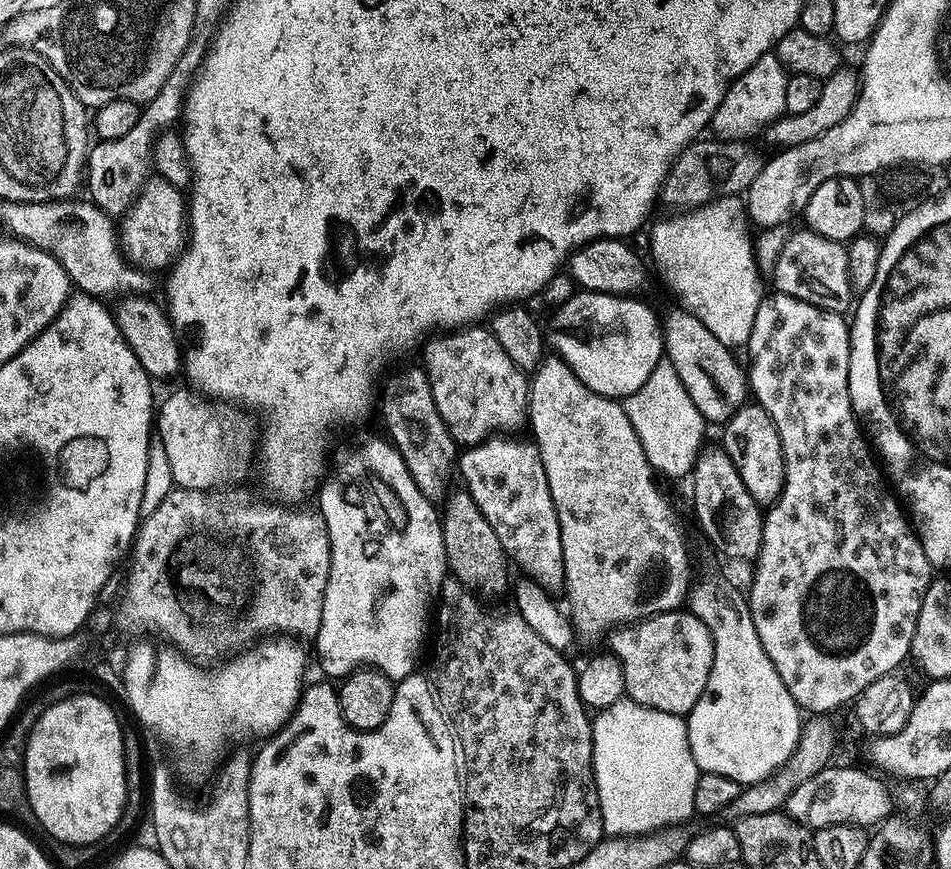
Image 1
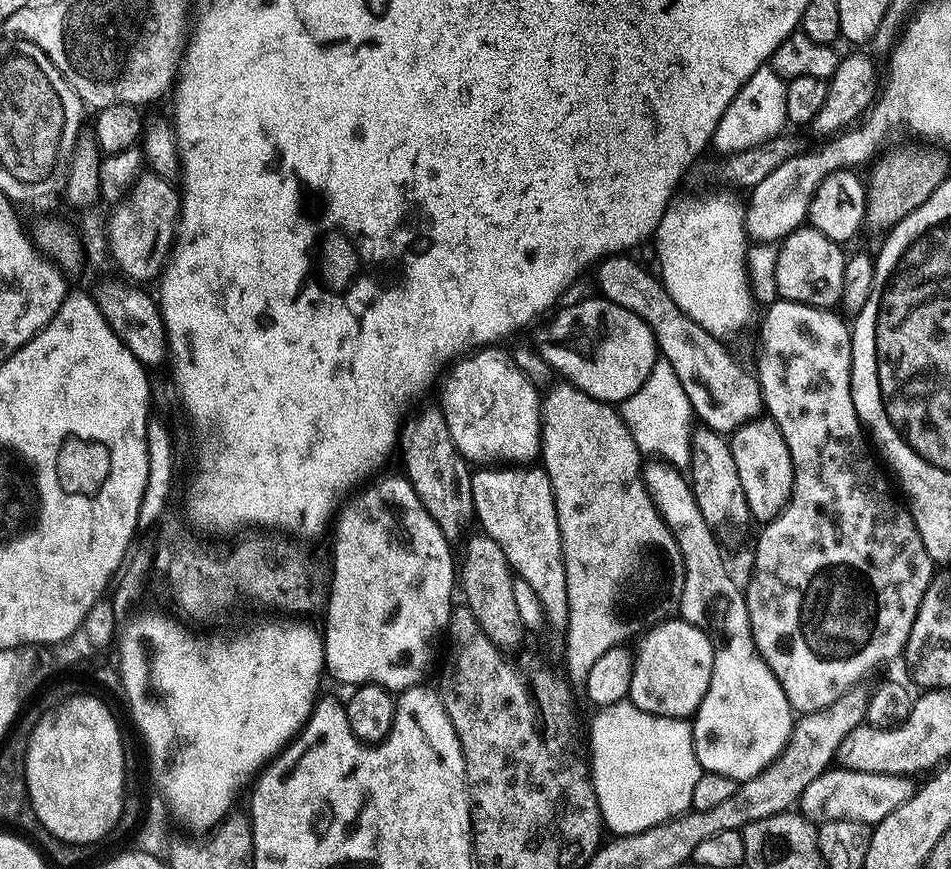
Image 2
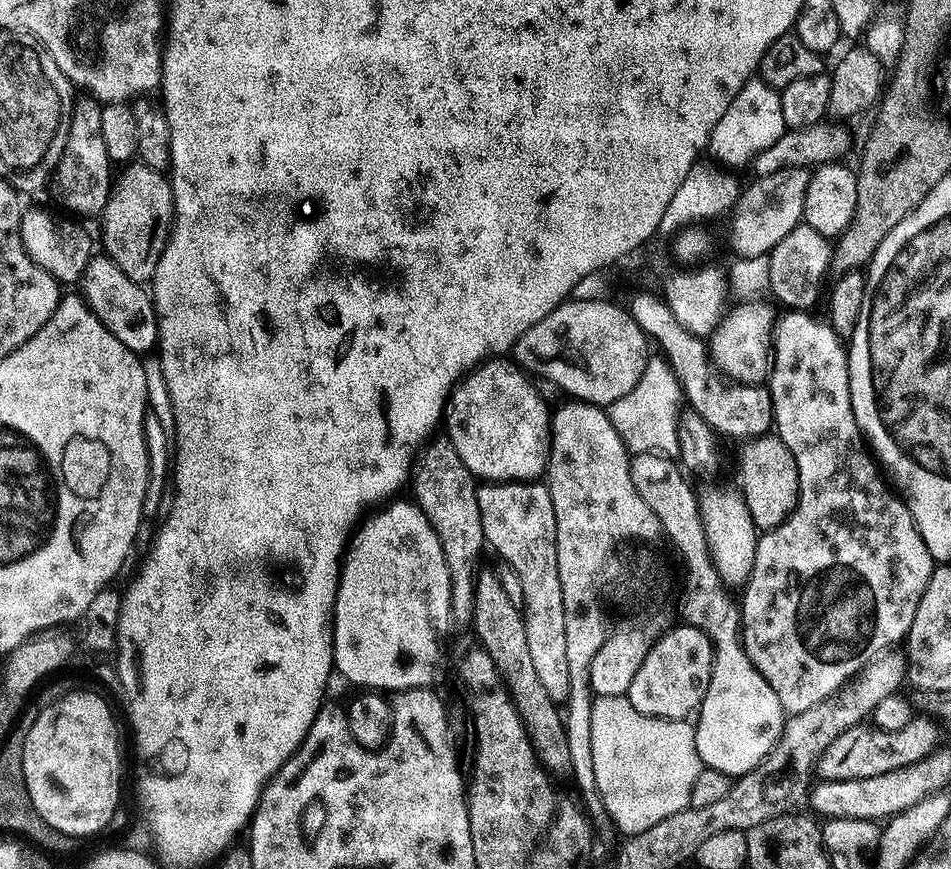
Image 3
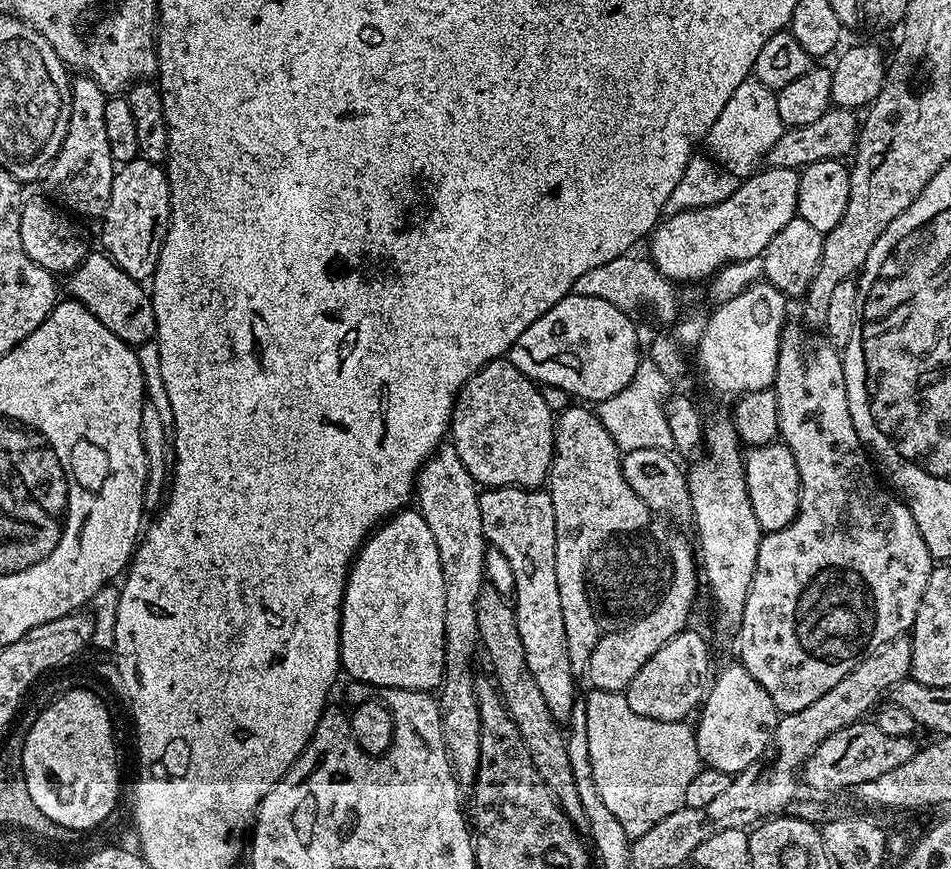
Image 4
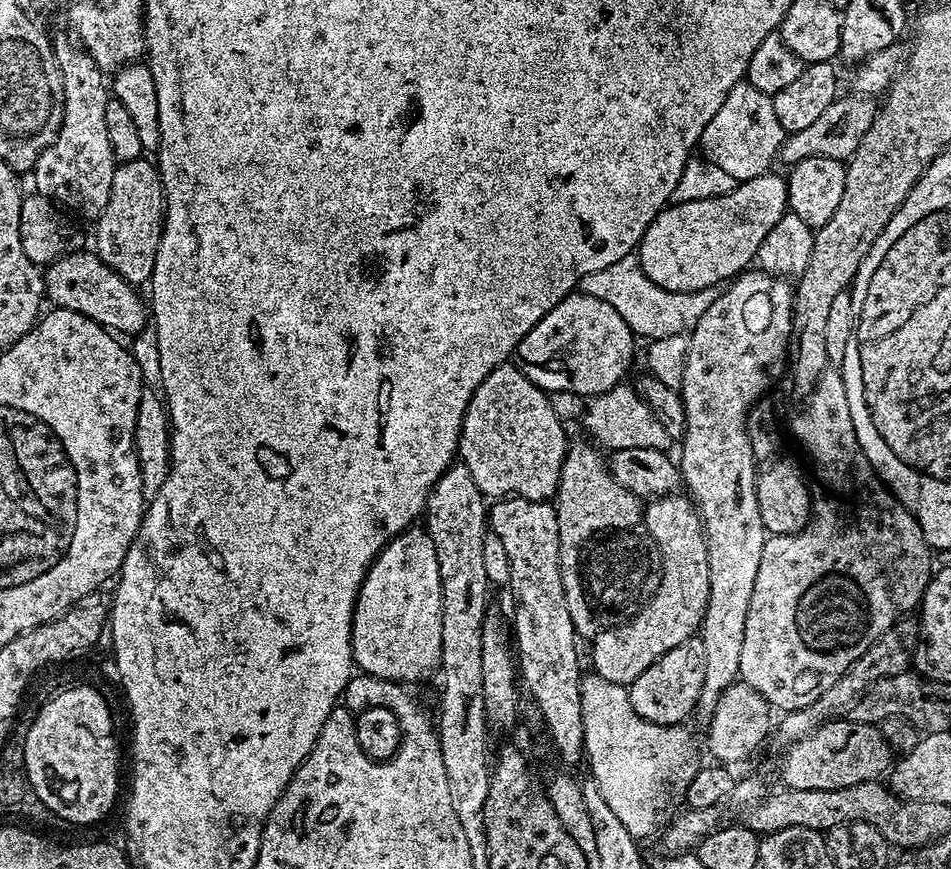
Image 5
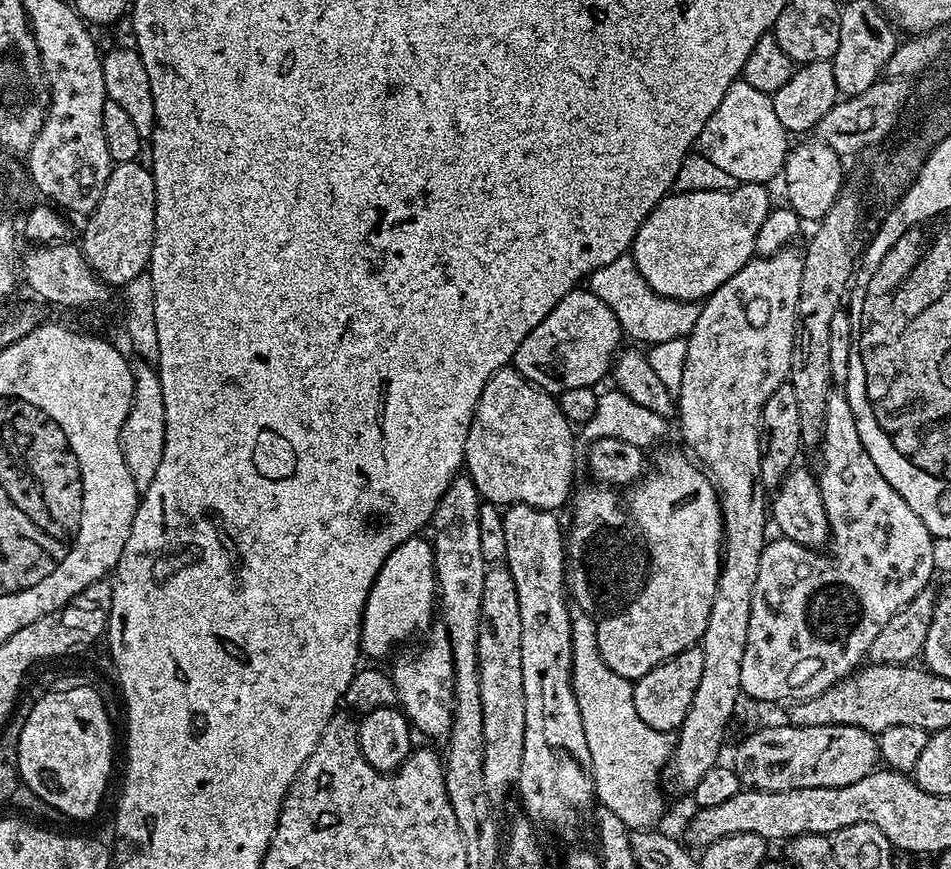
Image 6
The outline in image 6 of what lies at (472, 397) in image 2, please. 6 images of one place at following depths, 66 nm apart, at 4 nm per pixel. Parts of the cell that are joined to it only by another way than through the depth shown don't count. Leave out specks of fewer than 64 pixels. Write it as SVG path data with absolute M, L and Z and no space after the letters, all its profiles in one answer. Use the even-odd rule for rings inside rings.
M512 366L500 368L486 382L476 403L476 413L472 416L472 425L466 434L463 467L487 503L497 506L518 503L560 510L563 504L565 507L569 503L574 488L572 467L576 464L576 456L572 453L571 430L569 420L564 416L563 407L555 395L529 383Z

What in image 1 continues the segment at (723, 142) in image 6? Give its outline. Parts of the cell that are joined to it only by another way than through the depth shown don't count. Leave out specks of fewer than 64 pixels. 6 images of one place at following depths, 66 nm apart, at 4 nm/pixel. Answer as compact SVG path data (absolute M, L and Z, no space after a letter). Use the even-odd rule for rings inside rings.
M774 54L759 56L740 76L735 77L725 87L720 105L712 115L711 131L716 131L715 135L725 141L739 141L748 137L746 135L755 128L758 130L770 124L784 112L788 78L789 73Z

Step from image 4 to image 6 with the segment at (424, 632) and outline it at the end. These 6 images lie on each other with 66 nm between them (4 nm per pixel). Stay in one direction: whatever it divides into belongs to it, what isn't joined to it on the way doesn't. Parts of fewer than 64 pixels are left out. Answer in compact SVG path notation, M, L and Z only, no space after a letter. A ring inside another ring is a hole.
M414 535L399 544L386 558L382 570L378 570L360 623L360 650L365 657L373 656L376 660L391 657L392 648L426 631L432 620L432 608L434 612L438 604L436 553L427 539L420 539Z

